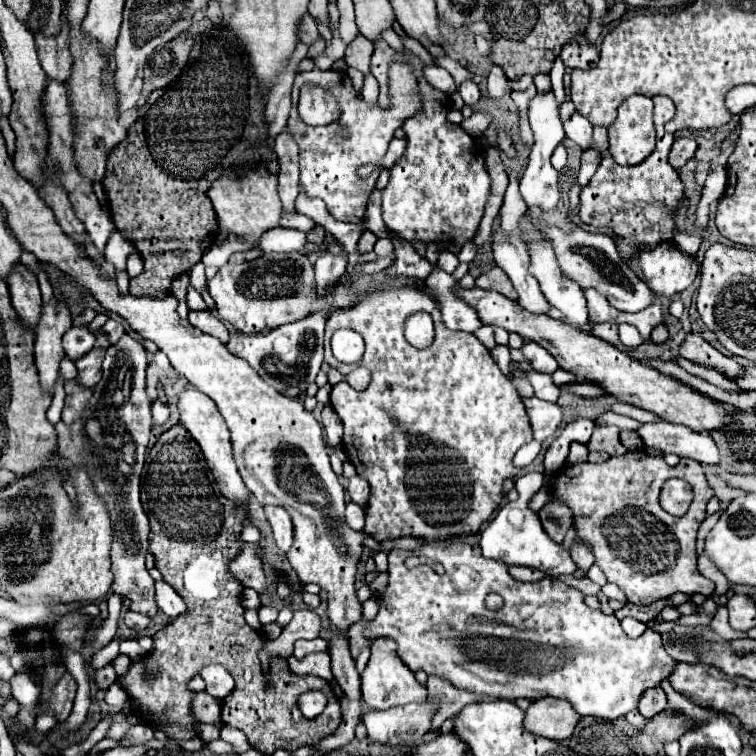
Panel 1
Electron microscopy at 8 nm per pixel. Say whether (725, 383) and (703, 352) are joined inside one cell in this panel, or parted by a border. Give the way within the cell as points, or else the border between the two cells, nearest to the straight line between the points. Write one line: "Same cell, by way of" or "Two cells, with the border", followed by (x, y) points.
Two cells, with the border (679, 354), (690, 362), (704, 365), (718, 371), (729, 379), (733, 379)

